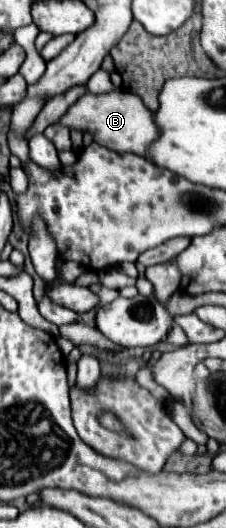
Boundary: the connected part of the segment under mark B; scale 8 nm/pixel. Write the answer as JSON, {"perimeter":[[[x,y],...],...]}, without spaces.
{"perimeter":[[[109,92],[109,94],[83,94],[61,118],[61,124],[67,128],[77,128],[81,132],[91,132],[95,142],[115,150],[115,152],[131,152],[147,158],[147,148],[157,140],[159,126],[155,122],[153,112],[143,104],[143,100],[129,92]]]}

